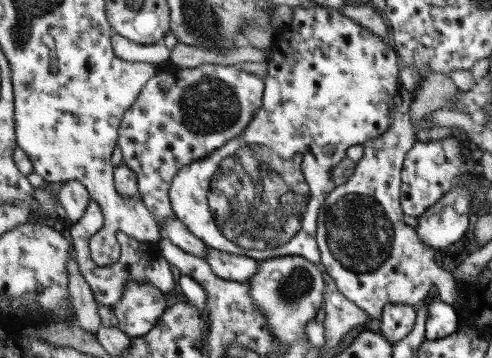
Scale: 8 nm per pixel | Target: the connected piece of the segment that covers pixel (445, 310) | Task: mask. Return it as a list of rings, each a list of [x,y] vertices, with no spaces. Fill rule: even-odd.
[[[438,296],[428,298],[427,316],[424,323],[424,339],[435,341],[451,335],[458,328],[457,309],[442,302]]]

